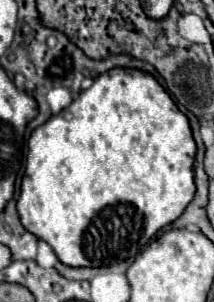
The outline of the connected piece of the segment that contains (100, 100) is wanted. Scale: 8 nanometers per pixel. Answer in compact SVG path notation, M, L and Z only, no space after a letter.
M112 68L104 74L100 74L94 84L88 90L82 90L78 94L78 98L74 98L74 102L60 114L54 114L48 122L44 122L42 126L38 126L30 140L28 140L28 162L26 162L26 172L22 178L22 190L20 190L20 198L18 198L18 216L22 226L36 234L36 238L48 242L56 256L60 258L60 262L64 262L66 266L104 266L104 264L118 264L122 260L128 258L136 258L140 254L140 250L152 240L152 236L164 228L166 224L172 224L188 206L188 202L194 198L196 192L196 184L194 184L194 156L196 156L196 142L192 138L192 128L190 128L190 120L186 118L186 114L182 114L178 110L178 106L174 104L174 100L170 98L170 94L160 86L160 82L142 70L136 68Z

